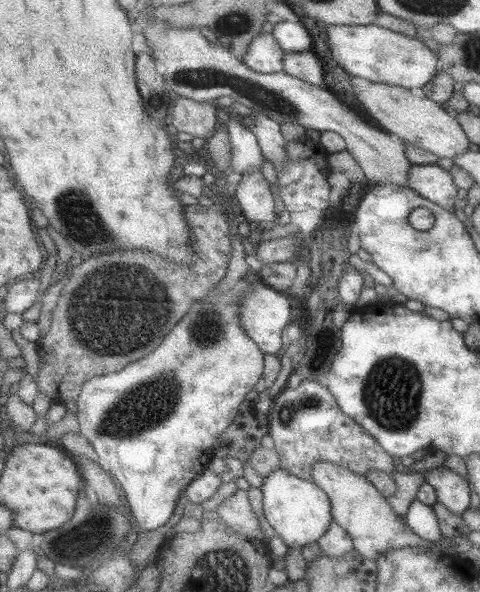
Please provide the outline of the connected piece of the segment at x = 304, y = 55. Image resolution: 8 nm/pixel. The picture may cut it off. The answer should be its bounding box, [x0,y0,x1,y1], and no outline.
[283,52,323,88]

